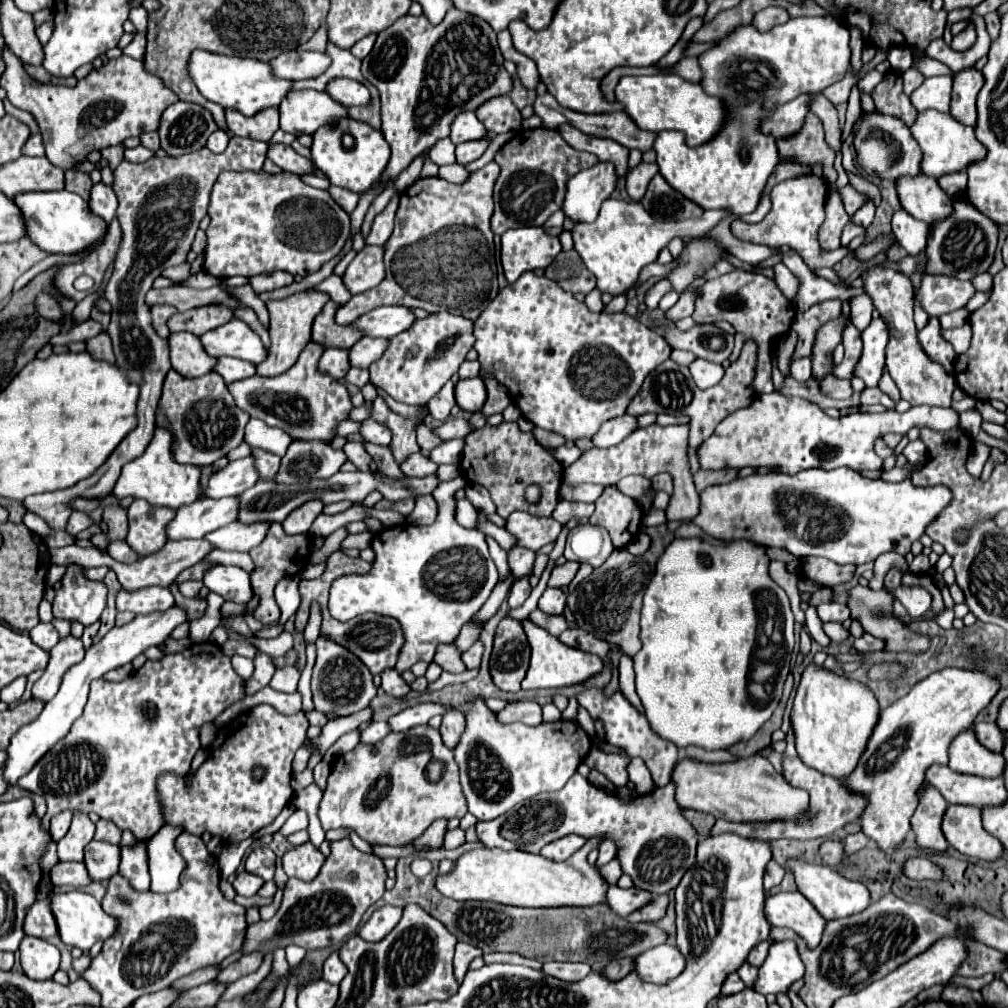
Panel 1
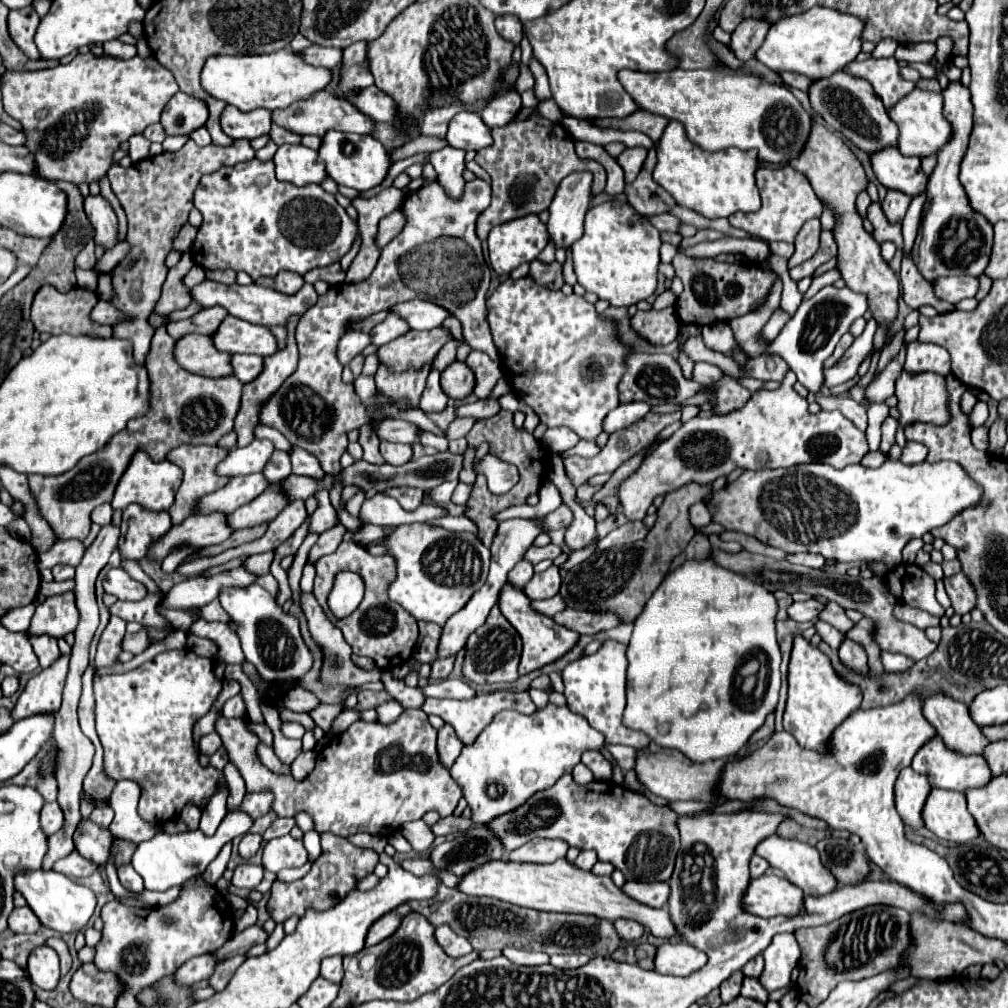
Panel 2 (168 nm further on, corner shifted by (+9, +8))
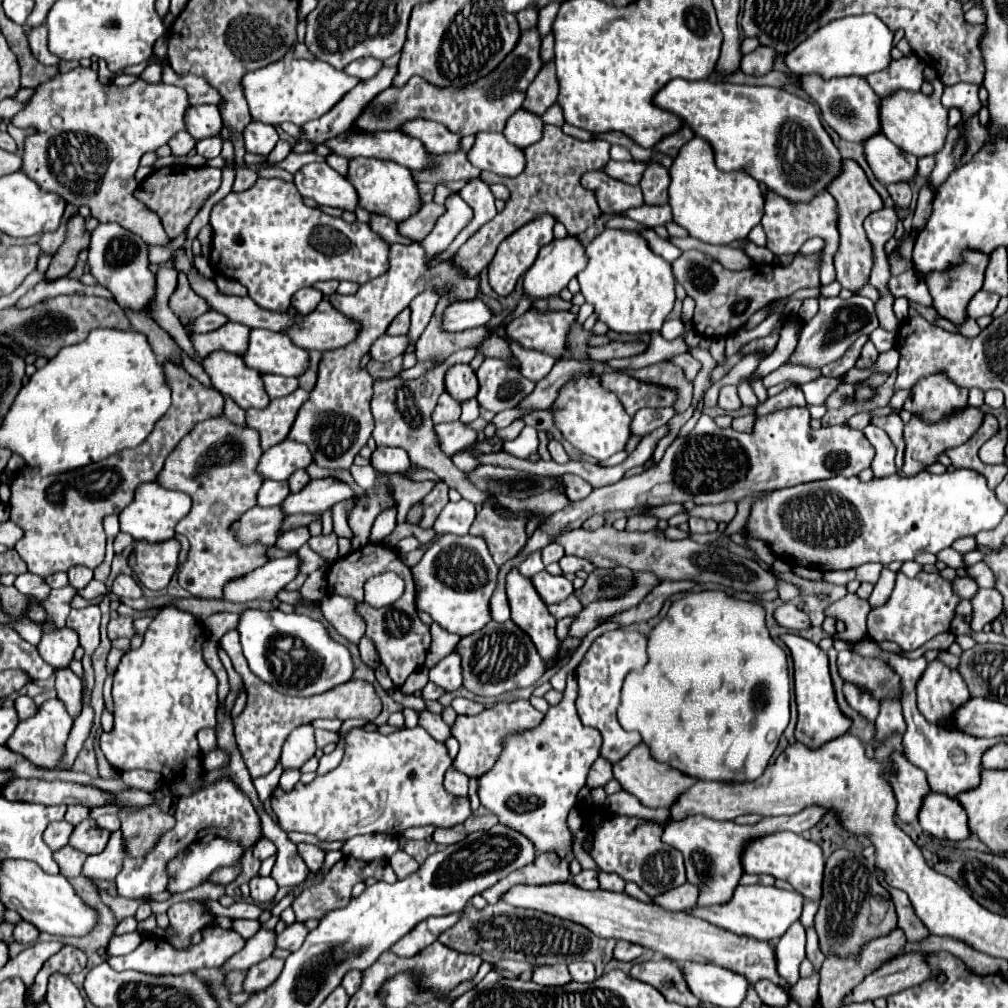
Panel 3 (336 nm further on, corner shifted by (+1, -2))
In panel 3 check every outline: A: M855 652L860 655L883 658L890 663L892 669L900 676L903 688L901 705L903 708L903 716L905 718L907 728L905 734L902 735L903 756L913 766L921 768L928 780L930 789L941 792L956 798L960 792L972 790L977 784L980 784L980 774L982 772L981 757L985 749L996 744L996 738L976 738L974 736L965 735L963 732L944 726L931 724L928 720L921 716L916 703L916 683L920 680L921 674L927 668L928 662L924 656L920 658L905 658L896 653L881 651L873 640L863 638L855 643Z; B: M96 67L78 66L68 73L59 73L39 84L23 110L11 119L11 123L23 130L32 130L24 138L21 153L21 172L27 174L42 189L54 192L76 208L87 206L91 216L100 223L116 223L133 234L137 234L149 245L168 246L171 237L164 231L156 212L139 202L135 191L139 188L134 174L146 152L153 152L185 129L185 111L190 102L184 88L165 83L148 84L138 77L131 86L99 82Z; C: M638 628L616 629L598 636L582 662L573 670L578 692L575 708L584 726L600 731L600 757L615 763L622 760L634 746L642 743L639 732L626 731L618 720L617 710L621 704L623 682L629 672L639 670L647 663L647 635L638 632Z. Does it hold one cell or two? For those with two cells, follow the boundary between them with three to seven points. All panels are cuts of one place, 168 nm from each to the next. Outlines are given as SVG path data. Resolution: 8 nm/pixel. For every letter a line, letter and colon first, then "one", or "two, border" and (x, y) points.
A: one
B: one
C: one

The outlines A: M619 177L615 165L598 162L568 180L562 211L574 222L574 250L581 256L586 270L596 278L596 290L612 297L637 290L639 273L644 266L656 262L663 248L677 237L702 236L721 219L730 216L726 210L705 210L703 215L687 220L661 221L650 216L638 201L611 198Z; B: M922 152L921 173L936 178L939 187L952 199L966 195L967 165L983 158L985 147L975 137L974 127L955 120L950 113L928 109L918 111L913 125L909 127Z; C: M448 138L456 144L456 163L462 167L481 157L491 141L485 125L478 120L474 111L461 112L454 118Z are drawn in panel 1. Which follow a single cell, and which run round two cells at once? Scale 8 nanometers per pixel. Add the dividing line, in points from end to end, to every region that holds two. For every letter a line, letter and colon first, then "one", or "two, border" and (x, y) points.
A: two, border (610, 197), (600, 205), (594, 220), (574, 224)
B: two, border (965, 171), (960, 169), (956, 172), (944, 173), (936, 178)
C: two, border (488, 136), (463, 141), (456, 145)

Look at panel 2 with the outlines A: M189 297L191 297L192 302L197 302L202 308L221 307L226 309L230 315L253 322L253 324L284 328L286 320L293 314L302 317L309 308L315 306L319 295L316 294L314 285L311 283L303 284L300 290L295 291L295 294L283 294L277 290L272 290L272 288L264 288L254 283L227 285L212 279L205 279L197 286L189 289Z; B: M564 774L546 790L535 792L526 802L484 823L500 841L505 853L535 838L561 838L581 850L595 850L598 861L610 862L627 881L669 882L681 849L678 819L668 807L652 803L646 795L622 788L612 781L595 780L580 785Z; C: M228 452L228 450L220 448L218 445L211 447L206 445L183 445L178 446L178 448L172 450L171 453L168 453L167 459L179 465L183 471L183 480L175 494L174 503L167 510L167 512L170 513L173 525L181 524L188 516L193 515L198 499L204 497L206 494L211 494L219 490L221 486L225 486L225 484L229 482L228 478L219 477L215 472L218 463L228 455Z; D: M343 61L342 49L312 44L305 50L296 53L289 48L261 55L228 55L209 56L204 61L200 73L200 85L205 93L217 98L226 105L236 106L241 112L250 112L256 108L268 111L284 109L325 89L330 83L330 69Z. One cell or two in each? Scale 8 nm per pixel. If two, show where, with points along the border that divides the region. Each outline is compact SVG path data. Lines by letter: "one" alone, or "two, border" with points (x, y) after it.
A: one
B: one
C: one
D: two, border (299, 53), (307, 63), (329, 69)

